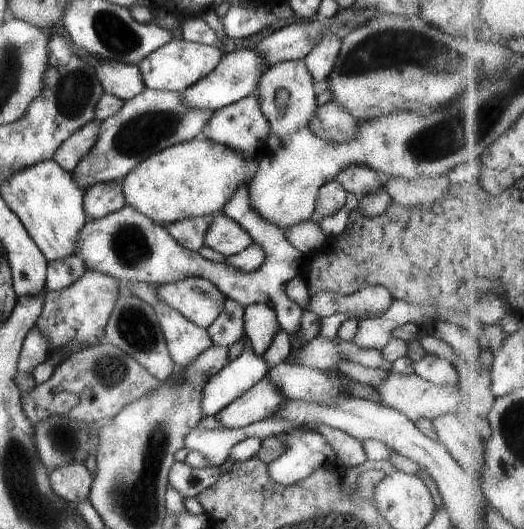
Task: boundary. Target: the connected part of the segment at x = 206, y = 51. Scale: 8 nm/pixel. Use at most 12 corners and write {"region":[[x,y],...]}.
{"region":[[184,37],[136,66],[146,87],[181,93],[224,52]]}

